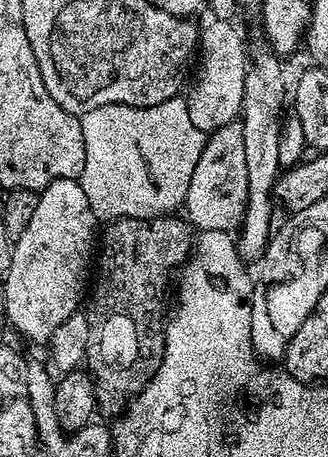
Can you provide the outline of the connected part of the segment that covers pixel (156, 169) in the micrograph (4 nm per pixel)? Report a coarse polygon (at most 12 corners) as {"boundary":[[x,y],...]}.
{"boundary":[[183,95],[80,117],[97,221],[183,205],[206,134]]}

